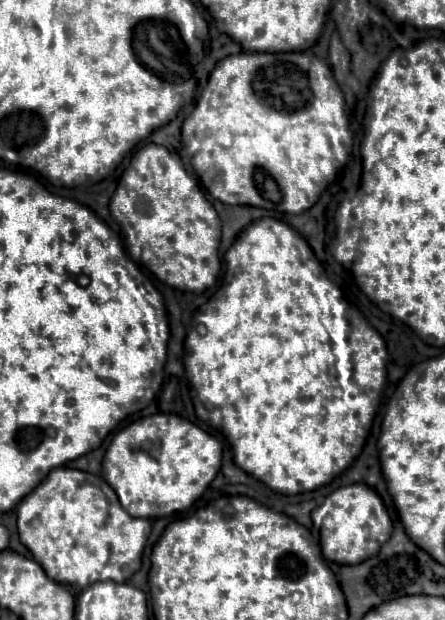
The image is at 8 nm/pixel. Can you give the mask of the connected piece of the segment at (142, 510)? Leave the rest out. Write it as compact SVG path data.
M152 414L128 424L112 438L112 444L108 446L104 456L102 476L114 488L122 508L130 516L164 518L162 514L170 516L174 512L186 512L216 478L220 464L222 444L212 434L174 414Z

